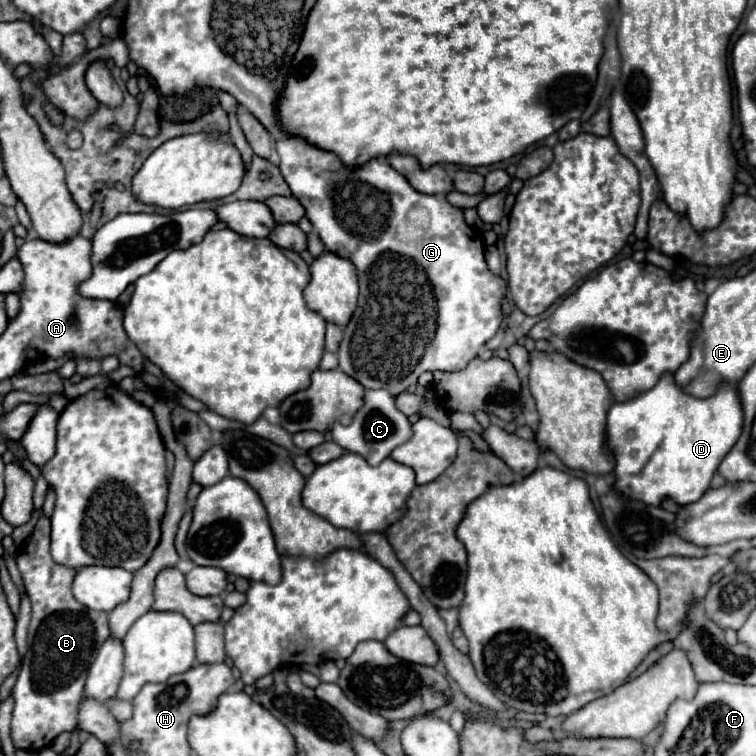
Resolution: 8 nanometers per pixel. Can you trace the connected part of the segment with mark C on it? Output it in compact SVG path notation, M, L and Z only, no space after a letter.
M367 390L365 392L365 404L363 408L355 414L353 422L349 426L343 426L343 424L335 424L331 434L333 434L333 440L349 450L349 452L355 452L355 454L361 454L369 464L377 466L379 462L383 462L385 458L391 456L391 452L405 444L411 436L413 436L413 424L409 422L409 418L405 414L401 414L395 406L395 398L387 392L387 390Z

